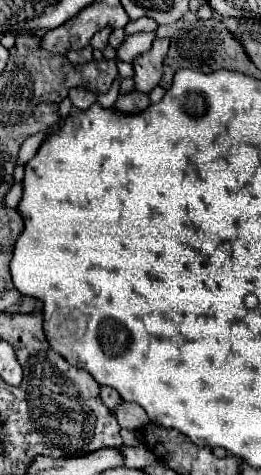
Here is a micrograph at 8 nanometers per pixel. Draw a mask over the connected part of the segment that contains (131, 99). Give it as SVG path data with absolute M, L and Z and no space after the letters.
M132 90L126 96L118 96L118 100L116 100L114 106L122 114L140 114L144 108L150 106L150 102L148 102L148 96L146 94L140 94L140 92Z

